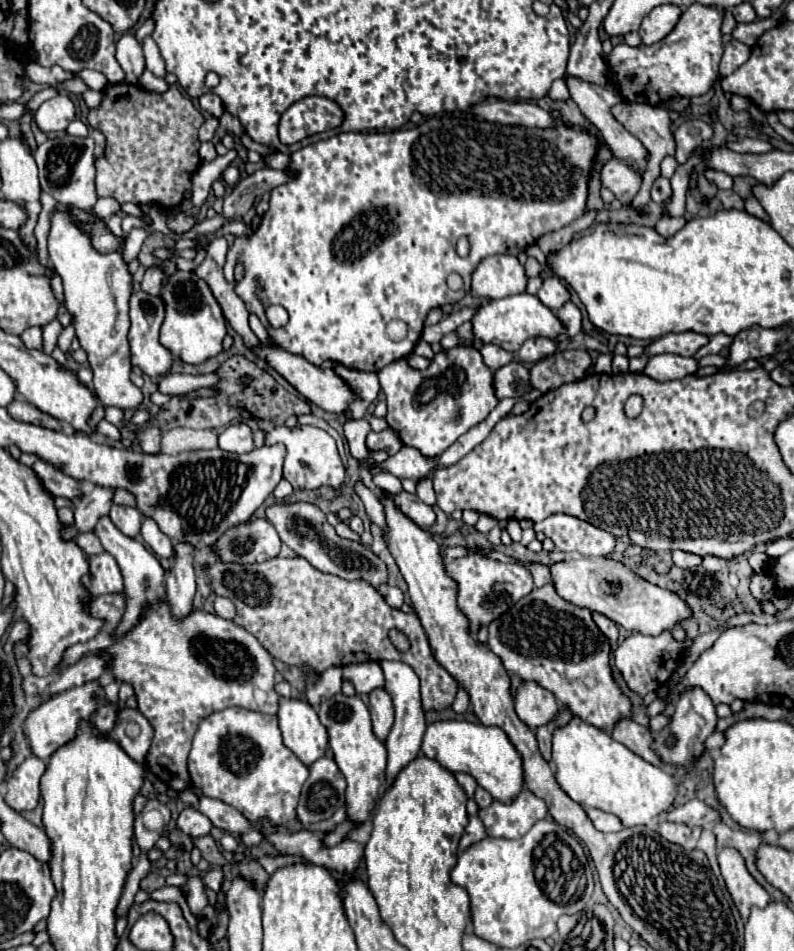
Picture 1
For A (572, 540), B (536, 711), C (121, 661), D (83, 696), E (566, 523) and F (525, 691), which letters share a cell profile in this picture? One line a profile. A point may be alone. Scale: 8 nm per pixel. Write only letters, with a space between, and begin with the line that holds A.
A E
B F
C
D

